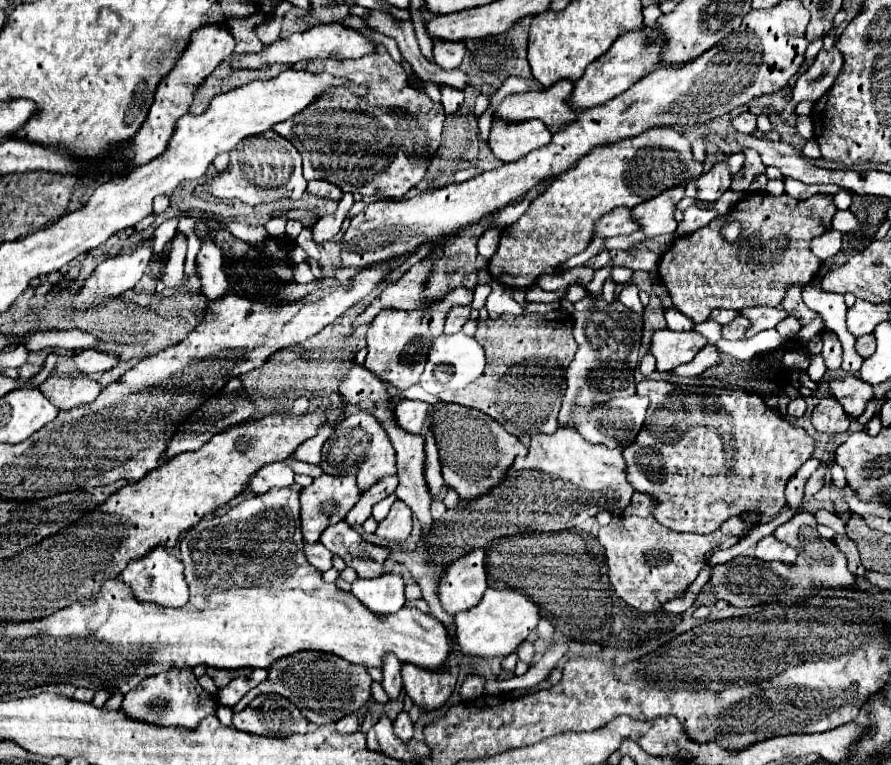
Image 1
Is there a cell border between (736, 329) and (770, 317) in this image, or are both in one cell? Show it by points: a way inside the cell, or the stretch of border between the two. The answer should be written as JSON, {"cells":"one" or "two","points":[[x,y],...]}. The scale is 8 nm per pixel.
{"cells":"two","points":[[739,313],[742,313],[749,320],[749,328],[746,330],[743,340]]}

